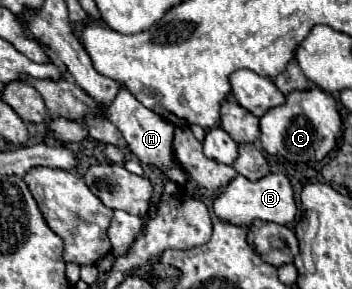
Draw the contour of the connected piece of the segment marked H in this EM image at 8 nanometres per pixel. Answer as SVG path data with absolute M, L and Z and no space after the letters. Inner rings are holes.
M119 84L119 92L117 92L115 100L109 104L107 116L121 130L121 134L125 136L125 140L129 144L129 150L143 164L153 164L153 166L161 168L165 172L165 176L169 176L179 186L185 186L189 182L189 176L183 172L183 168L173 158L173 130L175 128L169 122L165 122L159 114L155 114L153 110L145 108L125 86Z

